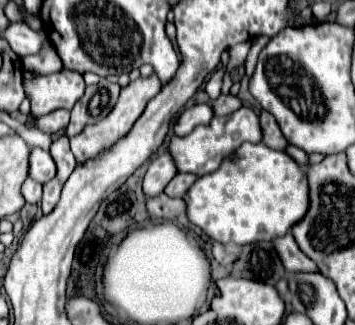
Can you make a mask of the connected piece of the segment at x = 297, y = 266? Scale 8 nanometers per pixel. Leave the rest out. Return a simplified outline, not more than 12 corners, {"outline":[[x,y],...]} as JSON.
{"outline":[[292,234],[274,246],[286,272],[318,272],[298,248]]}

